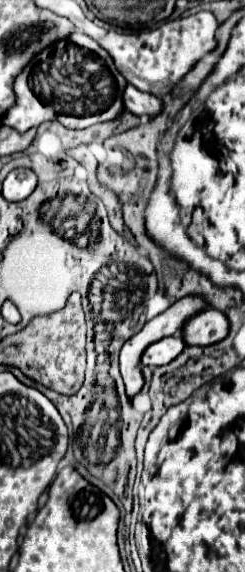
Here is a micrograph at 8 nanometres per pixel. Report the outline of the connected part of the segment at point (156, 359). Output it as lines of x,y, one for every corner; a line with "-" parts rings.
171,336
171,338
163,338
155,344
151,344
147,350
145,350
145,356
143,356
143,364
145,366
163,366
163,364
169,364
171,360
175,360
183,348
185,348
185,340
183,336

